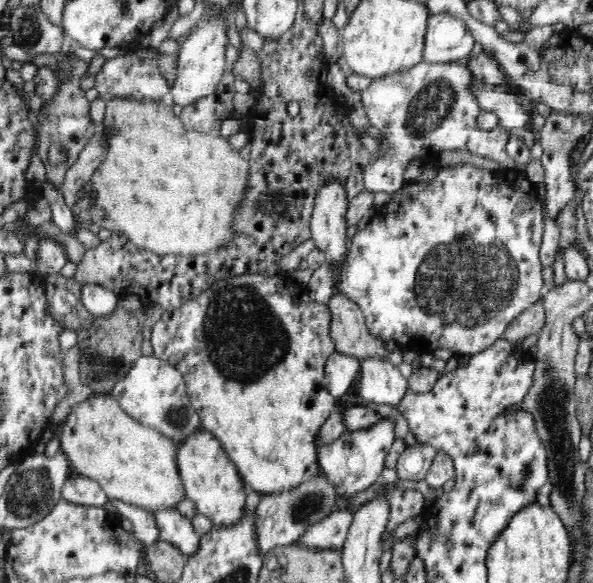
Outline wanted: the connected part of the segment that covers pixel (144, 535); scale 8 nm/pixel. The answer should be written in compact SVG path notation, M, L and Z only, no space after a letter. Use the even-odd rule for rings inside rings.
M109 499L109 502L117 508L118 516L124 520L127 526L133 528L133 535L145 546L159 539L159 529L157 529L153 513L117 499Z

